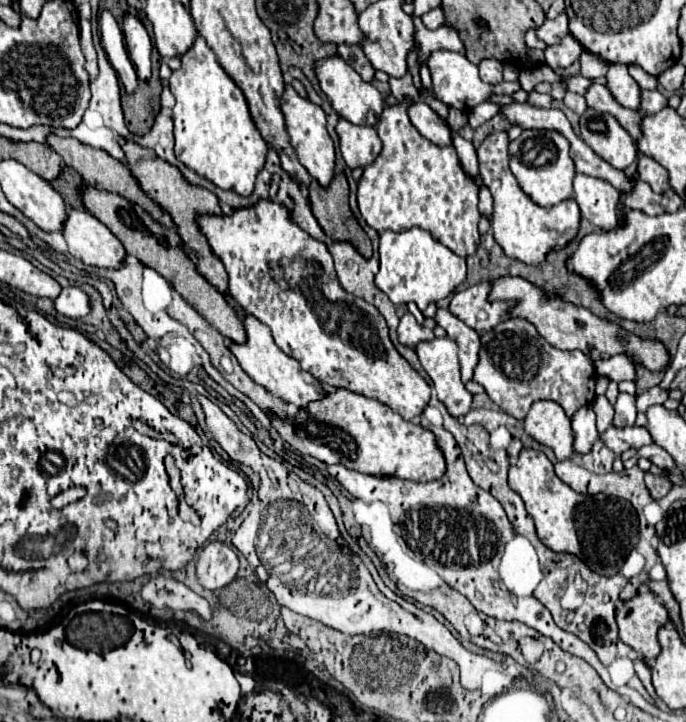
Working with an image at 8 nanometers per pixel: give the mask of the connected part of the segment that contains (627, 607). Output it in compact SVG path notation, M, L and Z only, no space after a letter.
M638 592L616 610L620 640L634 648L652 668L658 654L658 630L668 622L668 610L654 592Z

